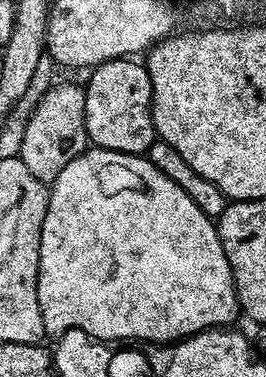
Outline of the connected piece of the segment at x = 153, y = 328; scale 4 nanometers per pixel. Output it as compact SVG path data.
M91 147L89 150L82 152L76 158L72 158L72 162L68 162L68 166L64 166L64 170L60 170L60 174L52 181L48 188L50 201L46 207L44 214L44 226L40 234L40 262L38 263L38 297L40 298L40 314L44 318L44 330L46 336L57 338L64 335L69 328L79 328L86 331L89 336L98 342L149 342L159 346L169 346L175 342L181 342L188 336L195 336L197 332L203 332L209 328L221 328L230 326L235 323L234 319L240 316L238 307L238 295L234 289L234 279L232 278L232 270L228 266L228 258L224 254L224 246L218 237L218 230L215 221L204 214L204 210L200 210L200 206L196 206L196 202L192 202L192 198L188 198L188 194L184 194L184 190L180 190L180 186L176 186L176 182L172 182L172 178L164 178L164 174L160 174L160 170L156 170L156 166L152 166L152 162L145 155L139 154L133 156L127 152L113 152L107 148Z

